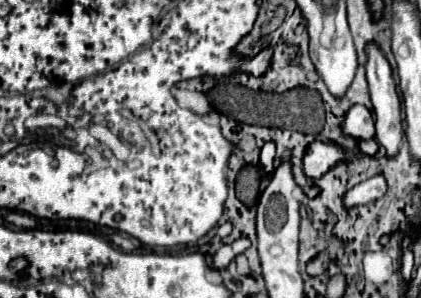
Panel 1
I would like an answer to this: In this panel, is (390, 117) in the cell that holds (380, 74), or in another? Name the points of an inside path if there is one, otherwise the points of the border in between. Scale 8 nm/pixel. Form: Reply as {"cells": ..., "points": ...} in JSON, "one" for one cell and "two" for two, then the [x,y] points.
{"cells":"one","points":[[383,82]]}

